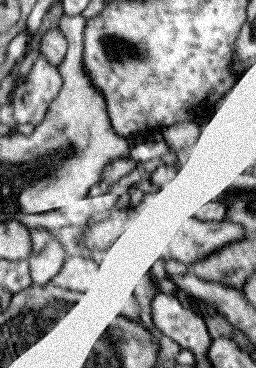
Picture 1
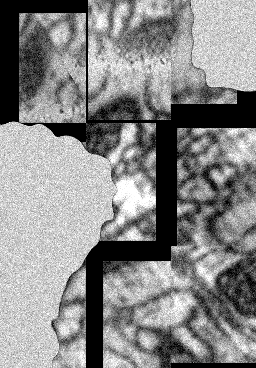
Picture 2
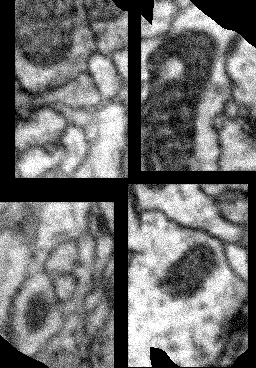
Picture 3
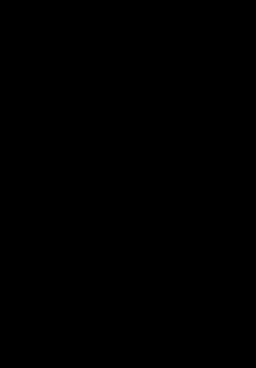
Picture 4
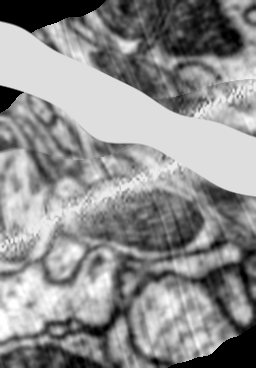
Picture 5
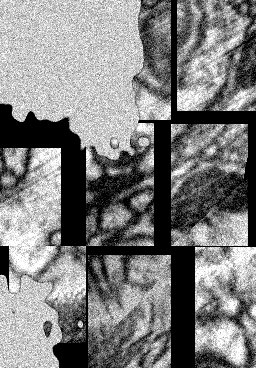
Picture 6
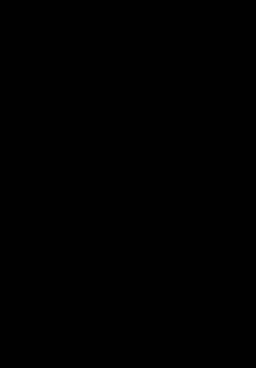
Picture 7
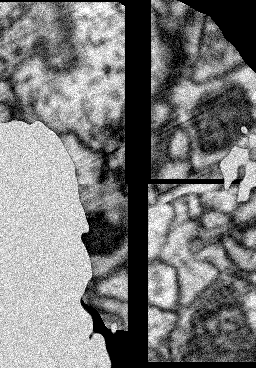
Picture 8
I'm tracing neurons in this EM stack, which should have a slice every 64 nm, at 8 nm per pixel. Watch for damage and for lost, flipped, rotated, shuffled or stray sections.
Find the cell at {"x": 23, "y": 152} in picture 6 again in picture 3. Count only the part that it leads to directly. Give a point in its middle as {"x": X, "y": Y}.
{"x": 243, "y": 146}

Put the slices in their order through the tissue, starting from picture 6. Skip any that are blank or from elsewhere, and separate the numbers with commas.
6, 8, 1, 3, 2, 5

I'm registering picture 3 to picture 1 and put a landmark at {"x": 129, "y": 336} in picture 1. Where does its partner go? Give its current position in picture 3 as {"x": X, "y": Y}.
{"x": 44, "y": 89}

